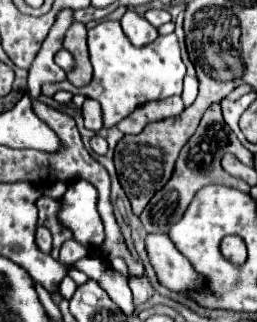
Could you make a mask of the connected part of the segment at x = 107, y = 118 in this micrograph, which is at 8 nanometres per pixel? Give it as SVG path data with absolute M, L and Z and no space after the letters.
M104 20L92 30L88 30L88 50L90 50L90 60L94 68L92 82L88 86L76 88L70 82L44 84L42 94L54 96L58 90L68 90L72 94L82 94L86 98L98 100L102 108L105 129L118 124L122 118L132 114L132 110L136 110L138 106L144 106L146 102L164 100L164 98L182 94L182 78L186 74L186 66L180 58L180 46L178 46L176 34L158 36L152 44L144 48L136 48L124 36L120 22Z

